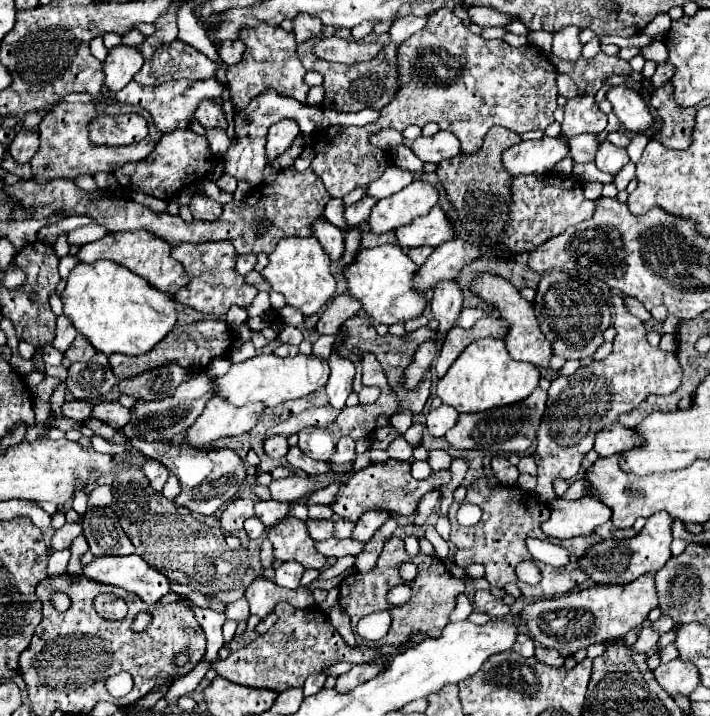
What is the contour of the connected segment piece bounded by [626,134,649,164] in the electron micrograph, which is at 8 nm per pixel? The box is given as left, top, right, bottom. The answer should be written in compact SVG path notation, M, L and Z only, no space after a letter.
M637 134L631 139L630 144L626 148L631 162L636 164L639 161L648 142L649 140L645 134Z

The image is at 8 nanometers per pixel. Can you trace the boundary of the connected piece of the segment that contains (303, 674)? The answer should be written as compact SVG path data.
M278 602L274 610L278 616L278 622L266 634L258 636L248 646L236 652L230 652L226 660L218 658L212 662L212 668L222 678L250 688L284 692L286 688L300 688L310 674L320 674L336 662L346 660L352 664L364 664L368 660L380 658L380 652L376 648L346 646L344 638L334 630L328 616L324 616L316 608L298 610L288 602Z

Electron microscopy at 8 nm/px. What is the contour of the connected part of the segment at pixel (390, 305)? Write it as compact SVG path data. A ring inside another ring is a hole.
M384 244L384 246L360 250L354 262L342 268L342 276L346 280L348 292L360 300L362 310L370 316L370 320L390 326L400 320L406 322L410 318L420 316L426 306L424 294L412 290L412 276L416 270L418 266L404 254L400 246Z

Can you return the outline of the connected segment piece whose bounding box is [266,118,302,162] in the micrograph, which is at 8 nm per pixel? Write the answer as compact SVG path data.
M284 118L276 124L270 126L268 130L268 144L266 144L266 152L268 152L268 162L274 160L276 156L280 156L284 150L288 150L292 146L292 142L296 140L296 136L300 136L300 126L296 120Z

